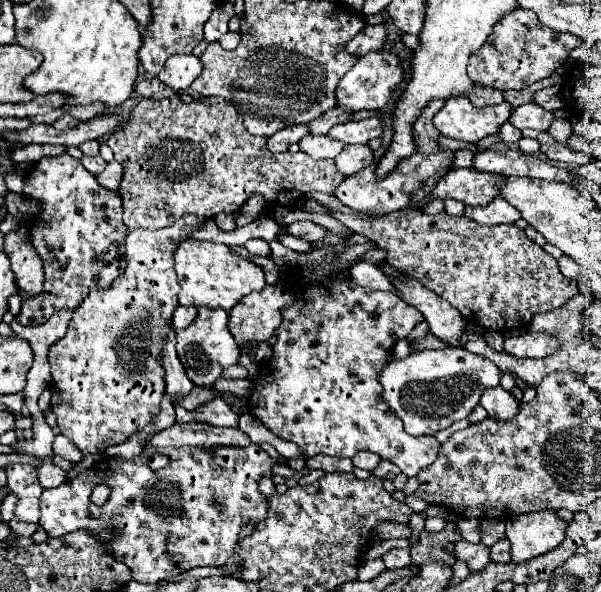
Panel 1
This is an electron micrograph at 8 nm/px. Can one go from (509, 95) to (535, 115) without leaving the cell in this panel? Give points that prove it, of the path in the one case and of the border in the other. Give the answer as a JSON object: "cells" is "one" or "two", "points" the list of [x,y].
{"cells":"two","points":[[513,112],[519,106],[521,106],[521,104],[526,104],[534,101]]}

